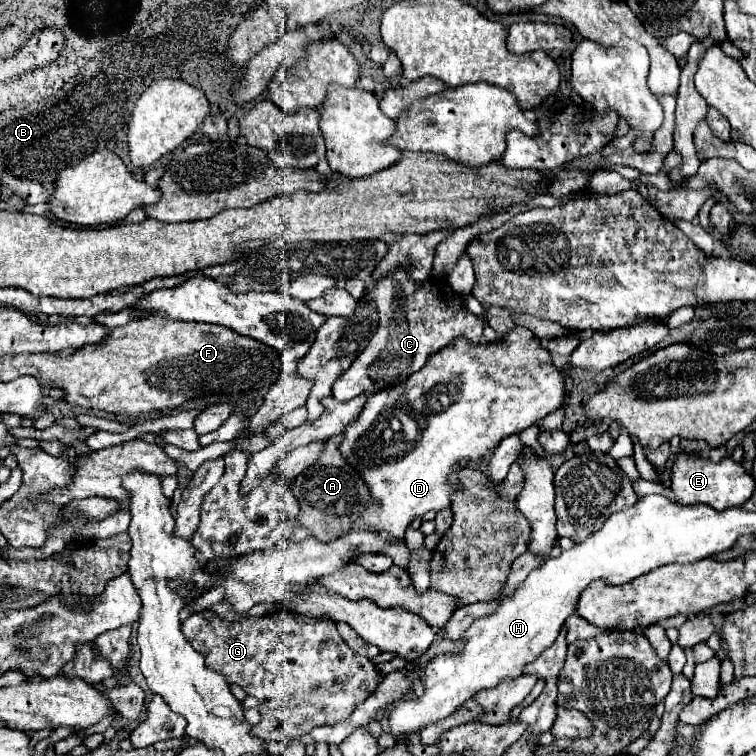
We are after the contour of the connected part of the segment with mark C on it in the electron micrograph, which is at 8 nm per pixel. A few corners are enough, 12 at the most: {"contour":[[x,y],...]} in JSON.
{"contour":[[398,266],[366,296],[380,324],[332,386],[392,388],[484,320],[446,280]]}

